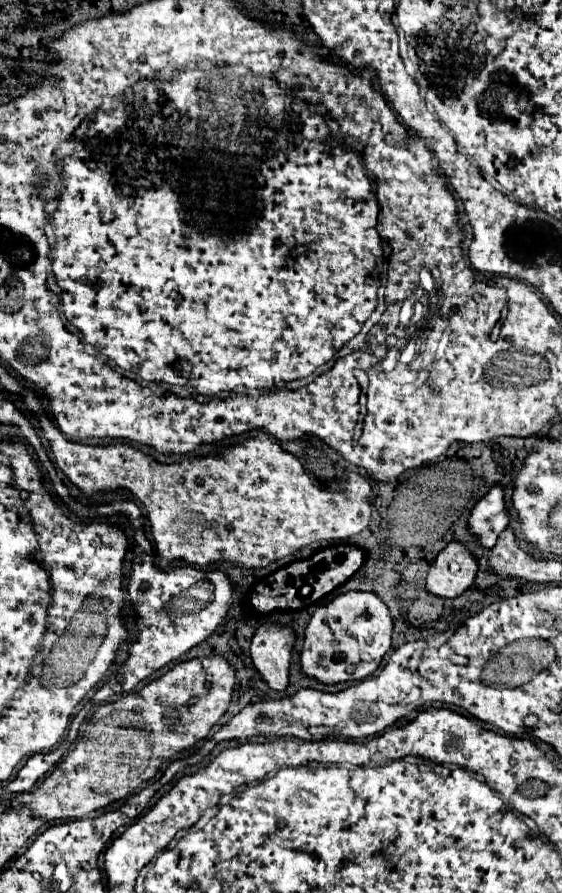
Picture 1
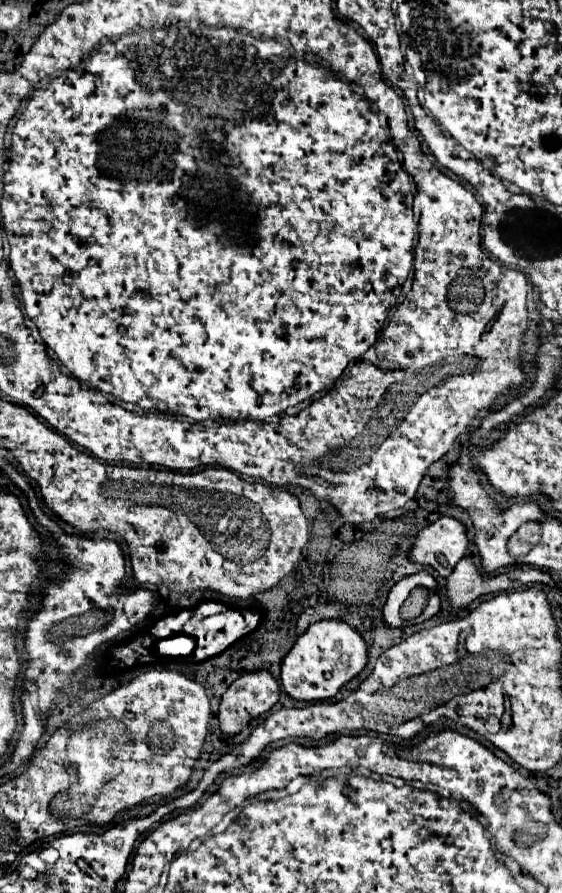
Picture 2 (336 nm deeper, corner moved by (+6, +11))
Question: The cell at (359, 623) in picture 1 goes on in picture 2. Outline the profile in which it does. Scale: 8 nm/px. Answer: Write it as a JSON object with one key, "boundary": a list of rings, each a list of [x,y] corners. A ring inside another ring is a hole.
{"boundary":[[[322,619],[312,623],[304,635],[300,635],[294,643],[294,647],[290,649],[290,653],[284,657],[282,661],[282,685],[284,691],[292,697],[292,699],[300,699],[300,701],[322,701],[322,699],[330,699],[334,697],[348,681],[352,681],[368,663],[368,645],[364,641],[364,637],[360,635],[360,631],[356,631],[354,627],[350,627],[346,621],[342,619]]]}

